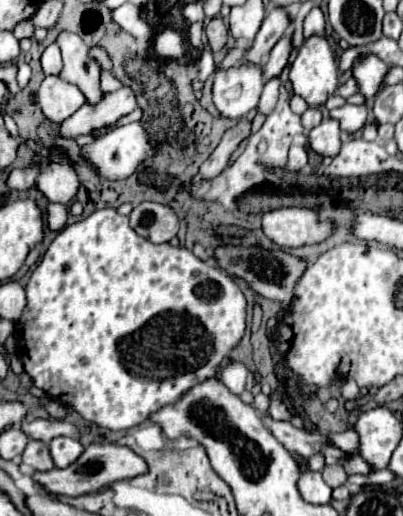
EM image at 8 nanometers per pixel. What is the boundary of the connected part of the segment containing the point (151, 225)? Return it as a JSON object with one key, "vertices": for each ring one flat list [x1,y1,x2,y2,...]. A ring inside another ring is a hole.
{"vertices":[[144,201,132,209,130,227,152,243,166,243,178,233,178,217,168,205]]}

